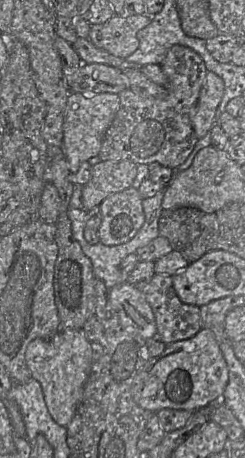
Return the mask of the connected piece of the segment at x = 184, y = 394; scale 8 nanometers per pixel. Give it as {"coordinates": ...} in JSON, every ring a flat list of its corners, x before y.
{"coordinates":[[202,328,192,338,167,345,162,354,149,357,133,381,132,396,137,405,154,414,161,409,197,411,221,401,228,377,219,343,212,331]]}

